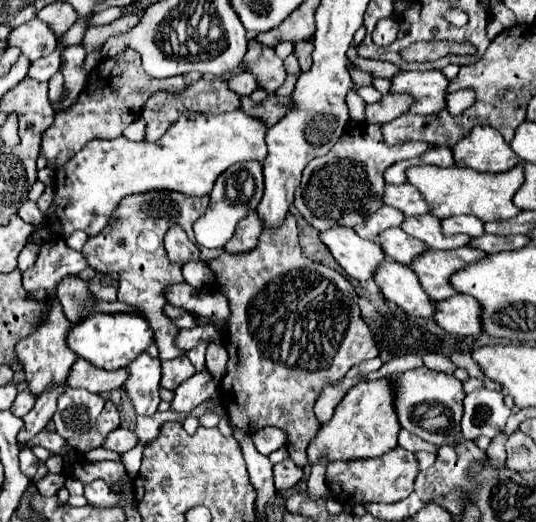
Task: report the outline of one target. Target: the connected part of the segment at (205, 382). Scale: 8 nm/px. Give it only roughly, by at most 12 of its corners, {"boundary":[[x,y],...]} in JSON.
{"boundary":[[207,370],[175,390],[171,410],[189,414],[217,394]]}

